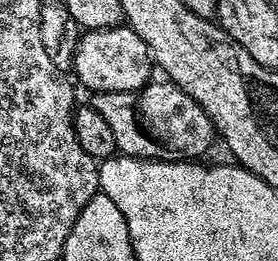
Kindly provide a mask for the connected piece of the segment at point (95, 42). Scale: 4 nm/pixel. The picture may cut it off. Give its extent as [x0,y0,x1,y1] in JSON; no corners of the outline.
[72,24,155,94]

